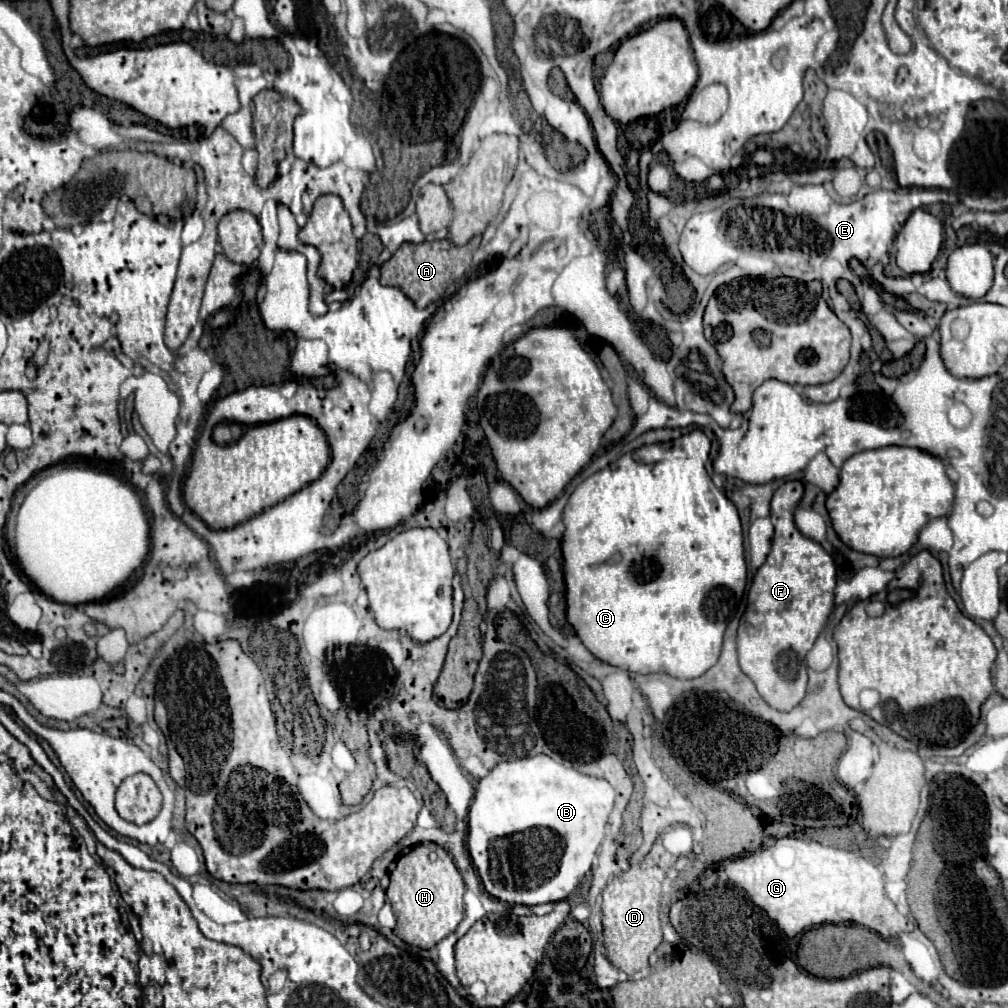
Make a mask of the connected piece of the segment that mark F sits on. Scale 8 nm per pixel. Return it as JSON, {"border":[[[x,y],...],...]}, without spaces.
{"border":[[[786,482],[772,498],[772,550],[754,576],[748,606],[738,628],[740,670],[776,710],[792,710],[802,702],[808,682],[804,658],[834,608],[836,565],[818,542],[802,536],[794,526],[794,510],[802,498],[802,490],[802,482]]]}

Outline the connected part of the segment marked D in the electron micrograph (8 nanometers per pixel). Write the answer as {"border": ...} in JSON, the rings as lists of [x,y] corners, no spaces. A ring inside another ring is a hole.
{"border":[[[656,844],[656,848],[644,858],[644,862],[632,866],[628,872],[622,872],[602,892],[602,926],[604,926],[606,958],[610,960],[612,966],[616,966],[618,970],[626,972],[628,976],[648,968],[650,954],[662,942],[662,928],[660,928],[660,918],[658,918],[658,912],[660,912],[660,886],[662,886],[662,880],[666,876],[666,870],[670,868],[672,862],[676,862],[676,858],[672,854],[668,854],[666,850],[658,848],[658,846],[660,844]]]}

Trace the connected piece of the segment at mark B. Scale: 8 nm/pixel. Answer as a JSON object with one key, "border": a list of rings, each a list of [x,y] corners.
{"border":[[[546,754],[498,762],[478,782],[468,812],[468,852],[484,890],[512,906],[564,900],[590,872],[612,804],[614,790],[606,780],[566,768]]]}

